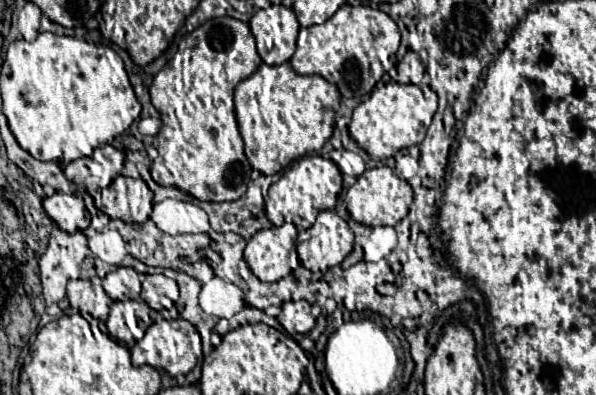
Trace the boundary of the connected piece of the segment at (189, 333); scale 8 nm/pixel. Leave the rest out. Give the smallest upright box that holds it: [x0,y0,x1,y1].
[130,319,203,377]

